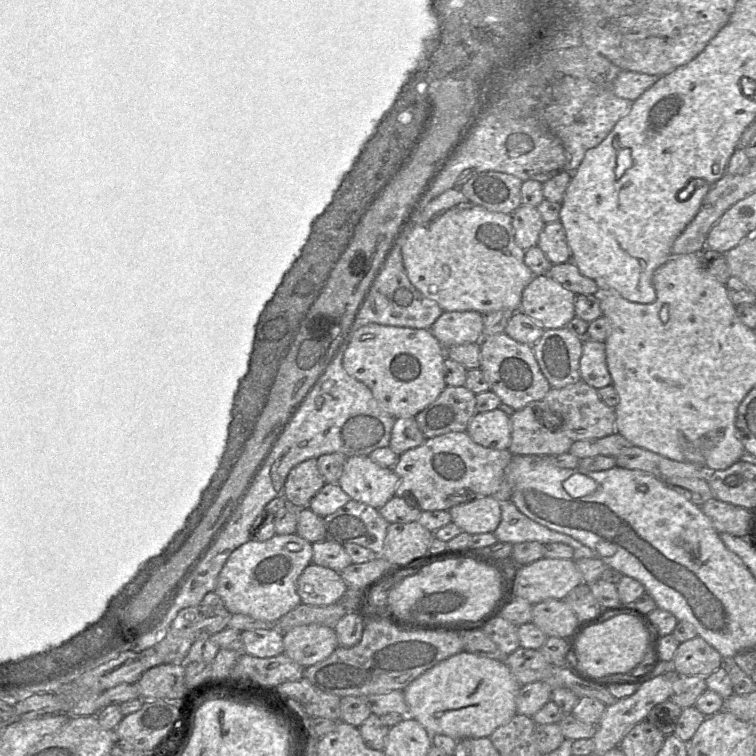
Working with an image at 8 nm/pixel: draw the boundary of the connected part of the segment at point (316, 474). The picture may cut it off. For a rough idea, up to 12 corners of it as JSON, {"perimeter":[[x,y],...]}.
{"perimeter":[[317,459],[290,470],[284,497],[308,508],[325,483]]}

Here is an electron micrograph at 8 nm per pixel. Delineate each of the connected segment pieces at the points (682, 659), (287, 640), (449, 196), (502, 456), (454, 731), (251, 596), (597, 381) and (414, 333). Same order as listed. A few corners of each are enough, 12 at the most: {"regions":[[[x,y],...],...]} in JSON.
{"regions":[[[701,636],[680,643],[679,675],[707,677],[725,664]],[[334,628],[283,632],[284,653],[302,667],[339,647]],[[450,189],[405,234],[444,312],[520,310],[535,275],[510,214]],[[466,431],[427,438],[392,467],[422,511],[493,495],[512,456]],[[461,651],[404,690],[430,734],[489,737],[517,715],[504,661]],[[249,540],[215,592],[231,614],[276,623],[302,603],[312,543]],[[584,338],[582,381],[612,384],[604,342]],[[368,324],[343,367],[395,419],[447,386],[430,329]]]}

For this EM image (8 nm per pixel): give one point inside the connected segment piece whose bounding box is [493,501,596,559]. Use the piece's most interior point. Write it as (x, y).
(515, 527)

